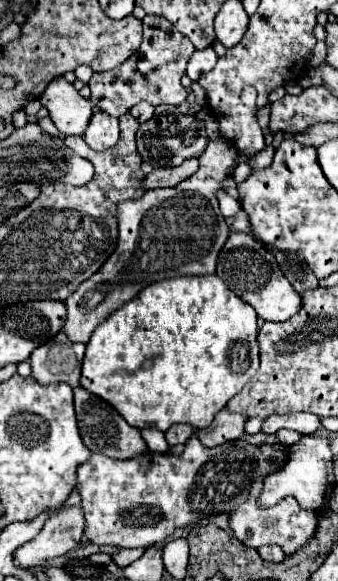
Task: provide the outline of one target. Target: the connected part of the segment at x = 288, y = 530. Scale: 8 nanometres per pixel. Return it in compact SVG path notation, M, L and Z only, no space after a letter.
M250 493L246 505L230 513L230 529L232 529L232 535L238 537L238 541L255 549L264 544L280 545L282 549L286 549L286 555L292 555L298 547L306 545L306 541L314 535L316 523L318 523L318 515L314 511L302 509L294 497L286 497L272 507L260 507L258 493L256 495Z

